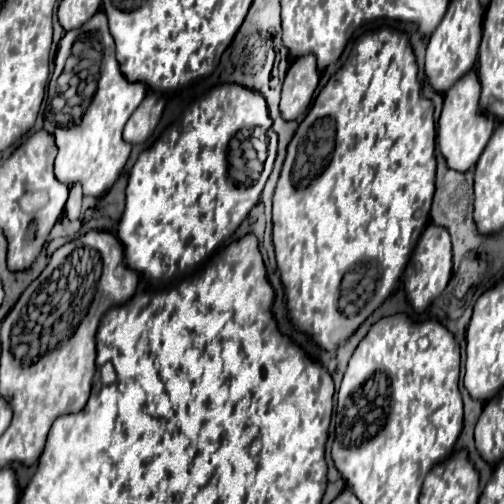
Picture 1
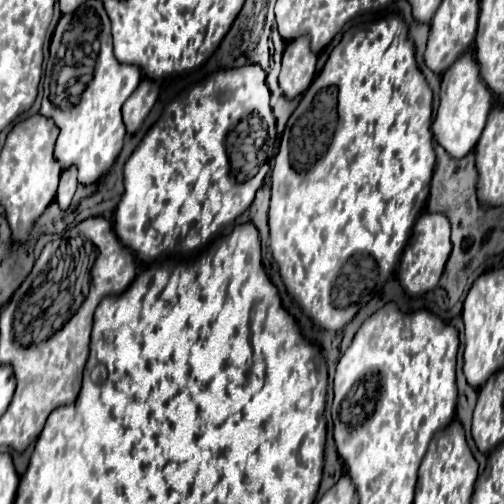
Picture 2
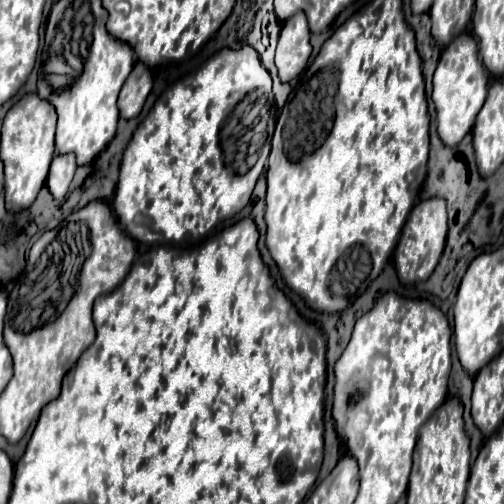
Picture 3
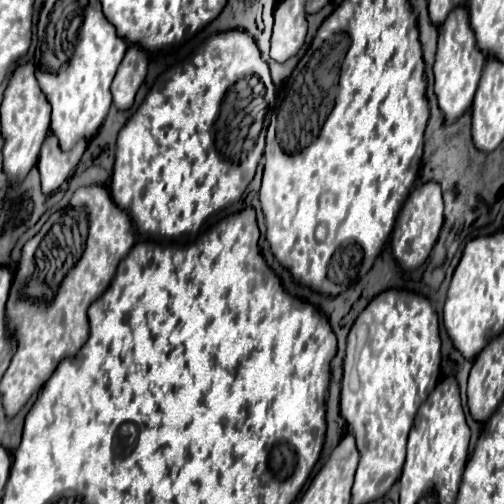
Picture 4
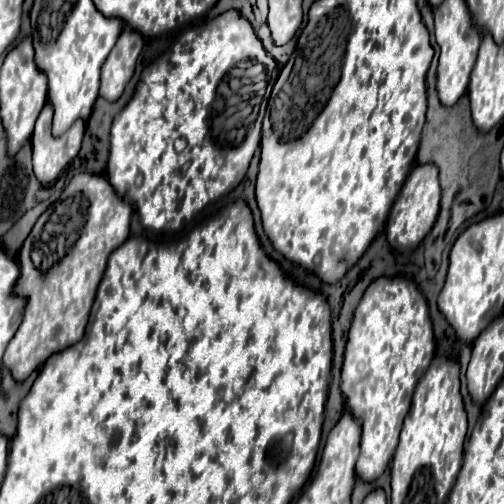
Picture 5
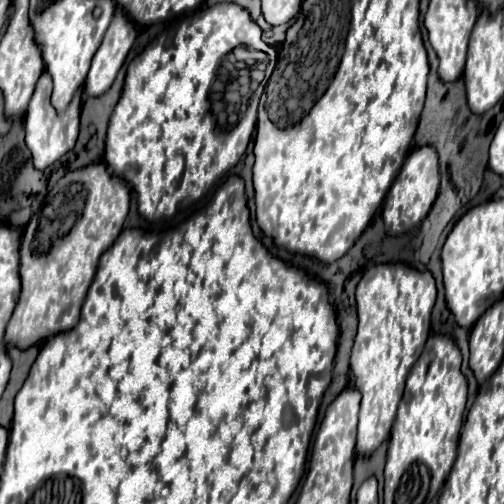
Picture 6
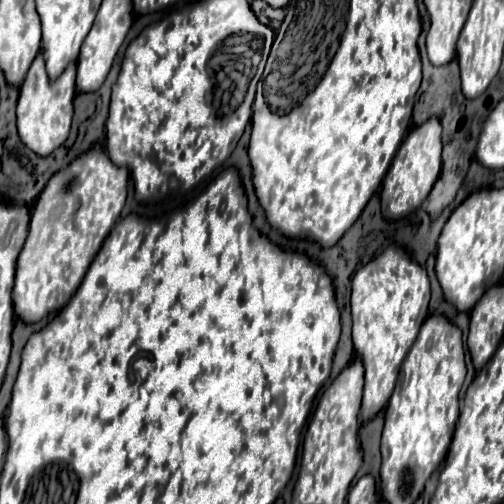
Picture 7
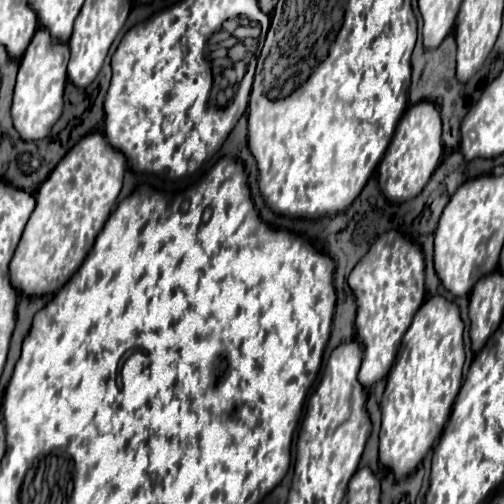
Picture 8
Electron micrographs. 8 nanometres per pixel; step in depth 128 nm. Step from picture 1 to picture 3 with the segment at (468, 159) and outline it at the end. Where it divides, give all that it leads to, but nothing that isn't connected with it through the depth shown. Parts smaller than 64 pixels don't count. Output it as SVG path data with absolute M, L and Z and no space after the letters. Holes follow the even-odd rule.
M462 32L460 36L456 36L456 40L452 40L452 44L448 44L448 48L442 50L434 72L432 102L438 112L438 134L444 144L454 146L464 138L464 134L472 130L476 114L486 100L486 90L488 76L484 72L484 64L480 64L478 60L478 44L470 34Z

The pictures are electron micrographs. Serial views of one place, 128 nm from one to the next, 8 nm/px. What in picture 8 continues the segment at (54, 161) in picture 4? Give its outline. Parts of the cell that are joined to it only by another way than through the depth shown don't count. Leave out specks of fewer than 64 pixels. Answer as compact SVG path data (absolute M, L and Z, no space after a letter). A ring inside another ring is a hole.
M38 26L20 60L20 70L18 70L16 88L14 88L14 102L12 102L14 128L24 140L46 138L50 134L52 124L60 118L68 58L70 58L68 46L56 44L56 40L48 36L48 30Z

